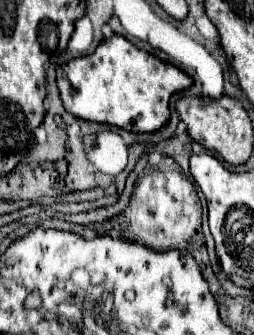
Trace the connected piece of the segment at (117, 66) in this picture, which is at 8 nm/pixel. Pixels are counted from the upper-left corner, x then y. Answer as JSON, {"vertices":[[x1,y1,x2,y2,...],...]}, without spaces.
{"vertices":[[115,34,103,40,93,54,79,56,61,66,57,70,57,84,61,100,73,116,141,134,157,132,169,122,171,94,187,90,193,78,171,62,163,62]]}

